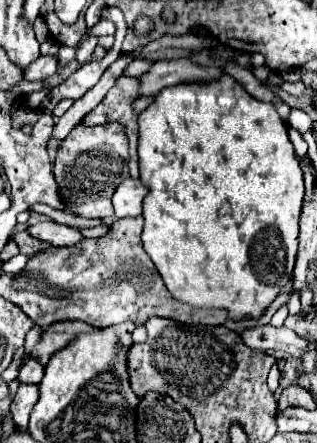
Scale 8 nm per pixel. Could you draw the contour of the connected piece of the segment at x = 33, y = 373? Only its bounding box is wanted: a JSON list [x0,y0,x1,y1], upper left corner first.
[20,359,44,383]

